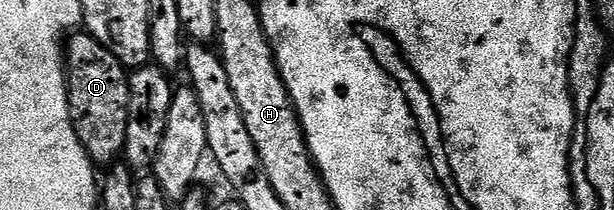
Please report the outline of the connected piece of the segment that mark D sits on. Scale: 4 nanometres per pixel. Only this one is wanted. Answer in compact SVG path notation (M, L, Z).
M74 31L64 45L66 58L66 89L70 92L70 118L76 139L86 149L90 160L98 167L109 167L126 152L128 139L128 103L130 73L88 32Z

